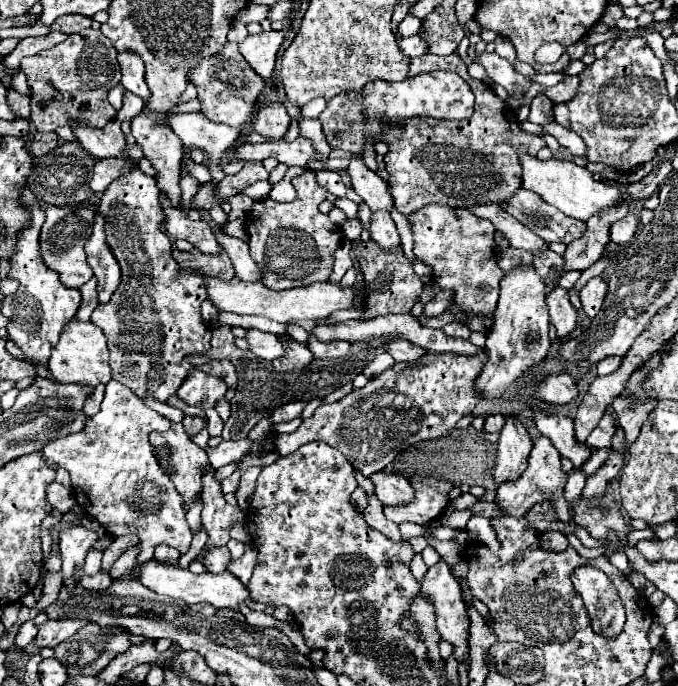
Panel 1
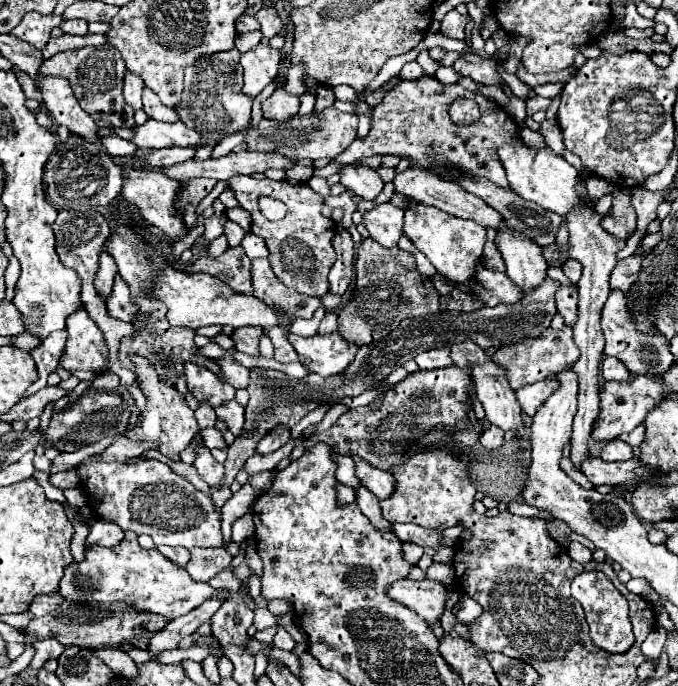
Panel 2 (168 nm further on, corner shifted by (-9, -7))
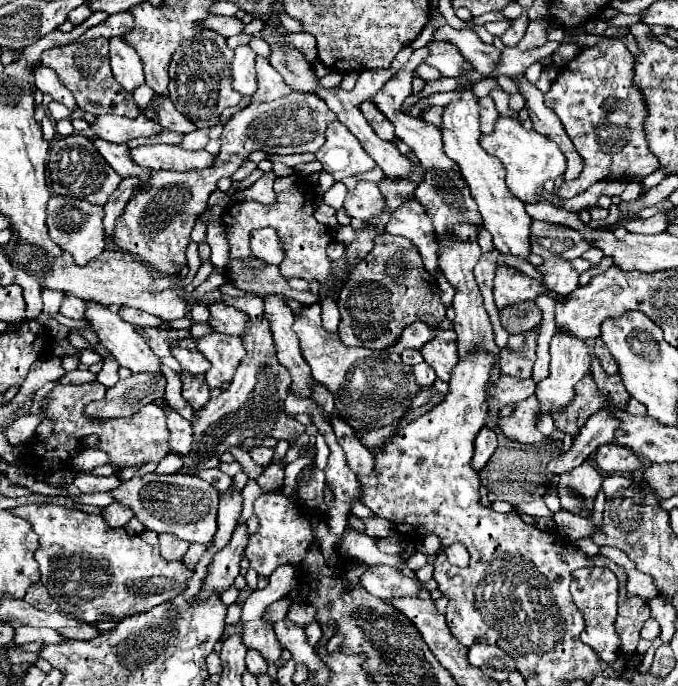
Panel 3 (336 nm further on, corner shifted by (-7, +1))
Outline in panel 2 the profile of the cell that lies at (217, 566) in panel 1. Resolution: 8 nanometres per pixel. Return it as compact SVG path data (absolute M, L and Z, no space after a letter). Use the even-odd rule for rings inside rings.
M195 548L191 550L191 560L185 566L193 580L207 582L221 570L229 568L233 556L225 548Z

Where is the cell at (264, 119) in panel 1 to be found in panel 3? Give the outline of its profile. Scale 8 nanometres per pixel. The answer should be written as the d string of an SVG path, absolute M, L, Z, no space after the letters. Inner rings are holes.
M257 56L257 92L251 96L251 102L271 102L283 96L289 96L293 90L285 86L285 80L277 70L271 68L271 64Z

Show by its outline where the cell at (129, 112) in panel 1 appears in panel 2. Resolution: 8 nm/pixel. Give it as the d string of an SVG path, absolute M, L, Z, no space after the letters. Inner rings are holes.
M125 72L125 78L123 78L123 96L125 96L125 102L129 106L133 106L135 110L141 108L141 92L143 92L145 84L143 84L143 78L139 78L137 74L133 72Z

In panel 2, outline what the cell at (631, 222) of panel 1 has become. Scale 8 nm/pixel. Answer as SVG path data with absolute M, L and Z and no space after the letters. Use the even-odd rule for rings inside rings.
M615 188L613 190L613 206L611 212L603 218L603 230L613 234L619 240L625 240L629 232L635 230L635 208L629 200L631 190Z

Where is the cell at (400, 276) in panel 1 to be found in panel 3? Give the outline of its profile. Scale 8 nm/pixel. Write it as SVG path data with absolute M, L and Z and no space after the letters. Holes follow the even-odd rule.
M383 234L375 238L371 252L351 268L349 278L343 282L339 290L337 306L341 312L341 340L347 346L383 350L397 340L397 334L401 334L401 330L407 324L425 320L431 322L431 326L437 326L437 322L445 318L445 306L441 302L435 278L427 274L425 266L421 264L421 256L413 250L413 246L405 238ZM391 260L401 260L405 272L401 280L391 280L391 276L387 274L387 264Z

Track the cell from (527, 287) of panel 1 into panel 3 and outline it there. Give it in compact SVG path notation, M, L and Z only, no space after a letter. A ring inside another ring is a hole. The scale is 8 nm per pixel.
M461 84L457 90L461 92L459 98L455 98L451 104L447 104L443 112L443 144L445 144L445 154L455 160L461 168L463 178L467 180L471 194L479 206L479 212L483 216L483 228L491 232L493 244L501 254L517 256L521 260L527 260L531 256L531 218L525 212L525 204L513 196L507 190L505 184L505 168L497 158L489 156L481 144L479 144L479 108L477 108L477 98L469 92L471 84Z

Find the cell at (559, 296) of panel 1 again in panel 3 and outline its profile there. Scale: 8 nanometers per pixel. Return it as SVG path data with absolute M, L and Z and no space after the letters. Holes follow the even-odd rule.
M545 262L541 272L543 284L549 290L555 290L559 296L571 294L579 286L579 274L571 268L569 262Z

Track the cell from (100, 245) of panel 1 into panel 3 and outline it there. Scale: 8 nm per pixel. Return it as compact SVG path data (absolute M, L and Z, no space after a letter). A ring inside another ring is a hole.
M121 306L119 310L119 316L133 324L133 326L159 326L161 324L161 318L153 316L153 314L147 314L143 310L137 310L137 308L131 308L131 306Z

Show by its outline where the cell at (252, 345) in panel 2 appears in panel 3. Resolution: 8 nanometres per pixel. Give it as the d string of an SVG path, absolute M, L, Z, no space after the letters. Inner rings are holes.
M215 302L211 312L211 322L209 326L215 332L229 334L229 336L243 336L249 328L249 316L237 308L225 306L223 302Z

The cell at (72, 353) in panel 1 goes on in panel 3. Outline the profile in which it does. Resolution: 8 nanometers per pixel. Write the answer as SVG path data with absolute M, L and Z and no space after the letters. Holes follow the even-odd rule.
M67 294L63 304L61 304L61 310L59 310L63 316L67 318L75 318L75 320L83 320L85 318L85 302L77 296L71 296Z

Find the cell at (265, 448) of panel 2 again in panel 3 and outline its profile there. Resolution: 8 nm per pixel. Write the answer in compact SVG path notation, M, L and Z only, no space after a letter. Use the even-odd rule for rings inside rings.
M257 446L257 448L249 450L249 454L251 454L251 458L253 458L259 466L265 466L265 464L269 464L269 462L271 462L271 458L273 458L273 448Z

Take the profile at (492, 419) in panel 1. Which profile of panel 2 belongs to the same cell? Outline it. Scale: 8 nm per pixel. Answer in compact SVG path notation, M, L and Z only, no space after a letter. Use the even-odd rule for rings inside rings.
M489 426L487 430L483 430L479 442L481 442L481 446L485 450L495 450L495 448L499 448L503 444L503 430L497 428L497 426Z

